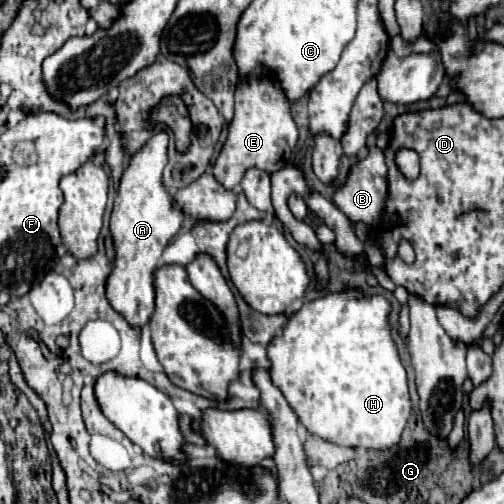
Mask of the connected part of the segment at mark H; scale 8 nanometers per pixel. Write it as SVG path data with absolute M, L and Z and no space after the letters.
M344 287L304 303L290 317L282 335L268 345L272 383L276 383L310 433L344 447L388 449L400 441L412 405L408 375L392 339L390 313L392 303L384 295L366 295L358 287Z

